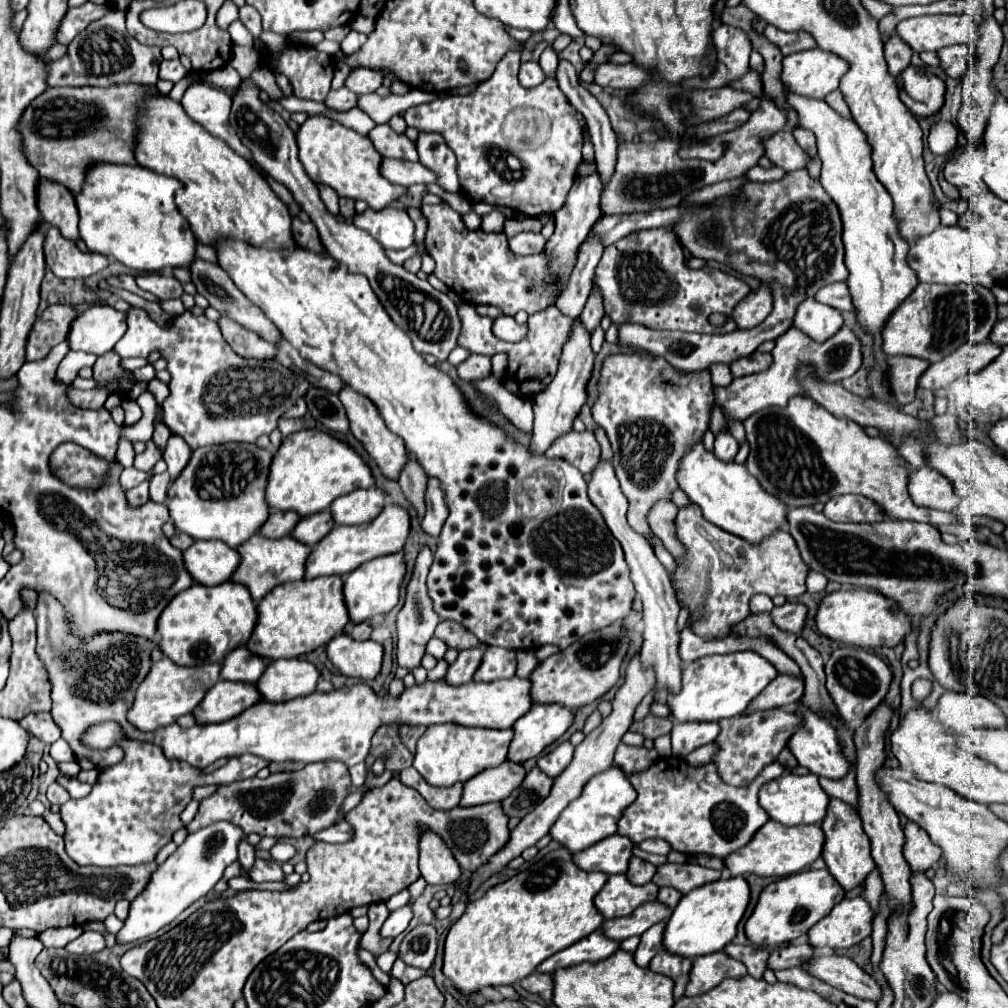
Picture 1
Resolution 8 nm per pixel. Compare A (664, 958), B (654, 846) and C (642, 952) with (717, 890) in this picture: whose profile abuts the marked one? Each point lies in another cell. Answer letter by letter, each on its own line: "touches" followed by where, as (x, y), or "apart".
A: touches (678, 953)
B: apart
C: touches (663, 934)

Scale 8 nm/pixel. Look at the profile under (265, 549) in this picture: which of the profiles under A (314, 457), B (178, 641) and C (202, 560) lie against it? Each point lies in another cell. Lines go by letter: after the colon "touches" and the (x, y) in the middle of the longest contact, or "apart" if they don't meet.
A: apart
B: touches (245, 588)
C: touches (238, 564)

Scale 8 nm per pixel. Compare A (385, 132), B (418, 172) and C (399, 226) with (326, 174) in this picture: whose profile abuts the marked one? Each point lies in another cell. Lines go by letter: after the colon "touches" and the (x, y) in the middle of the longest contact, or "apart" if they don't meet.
A: touches (373, 146)
B: touches (386, 178)
C: touches (379, 209)

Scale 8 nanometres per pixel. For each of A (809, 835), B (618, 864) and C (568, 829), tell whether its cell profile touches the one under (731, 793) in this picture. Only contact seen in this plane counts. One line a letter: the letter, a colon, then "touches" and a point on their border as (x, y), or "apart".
A: touches (748, 842)
B: touches (627, 837)
C: touches (629, 805)

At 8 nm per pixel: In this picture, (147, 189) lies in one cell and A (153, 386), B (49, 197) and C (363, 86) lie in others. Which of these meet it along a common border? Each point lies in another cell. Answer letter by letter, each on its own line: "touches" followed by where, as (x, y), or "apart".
A: apart
B: touches (77, 214)
C: apart

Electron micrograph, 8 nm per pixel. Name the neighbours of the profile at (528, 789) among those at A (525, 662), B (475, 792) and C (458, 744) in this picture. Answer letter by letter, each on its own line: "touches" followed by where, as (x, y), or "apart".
A: apart
B: touches (516, 788)
C: apart

